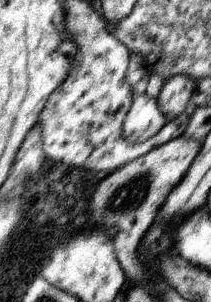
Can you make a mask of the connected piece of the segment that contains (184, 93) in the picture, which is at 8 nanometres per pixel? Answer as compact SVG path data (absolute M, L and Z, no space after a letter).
M180 74L172 76L170 81L164 81L157 102L167 122L189 110L189 99L194 93L195 82L191 77Z

